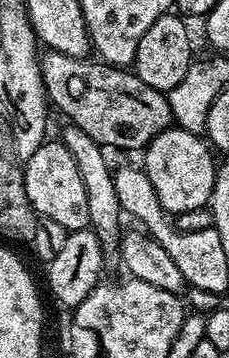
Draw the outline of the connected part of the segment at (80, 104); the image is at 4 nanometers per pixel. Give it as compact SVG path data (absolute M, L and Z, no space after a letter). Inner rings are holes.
M50 50L42 53L41 63L43 85L50 107L68 116L67 120L72 125L79 127L104 149L143 150L157 134L172 127L173 119L166 95L153 90L153 86L145 86L145 82L141 82L134 71Z

